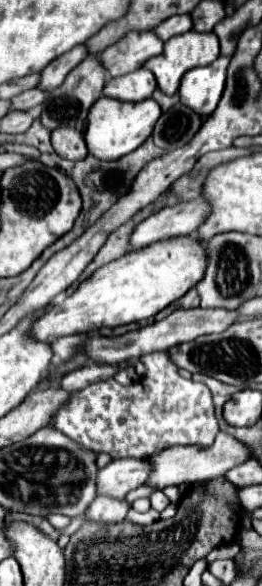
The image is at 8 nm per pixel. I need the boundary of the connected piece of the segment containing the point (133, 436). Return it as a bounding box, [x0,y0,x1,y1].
[51,351,219,459]

